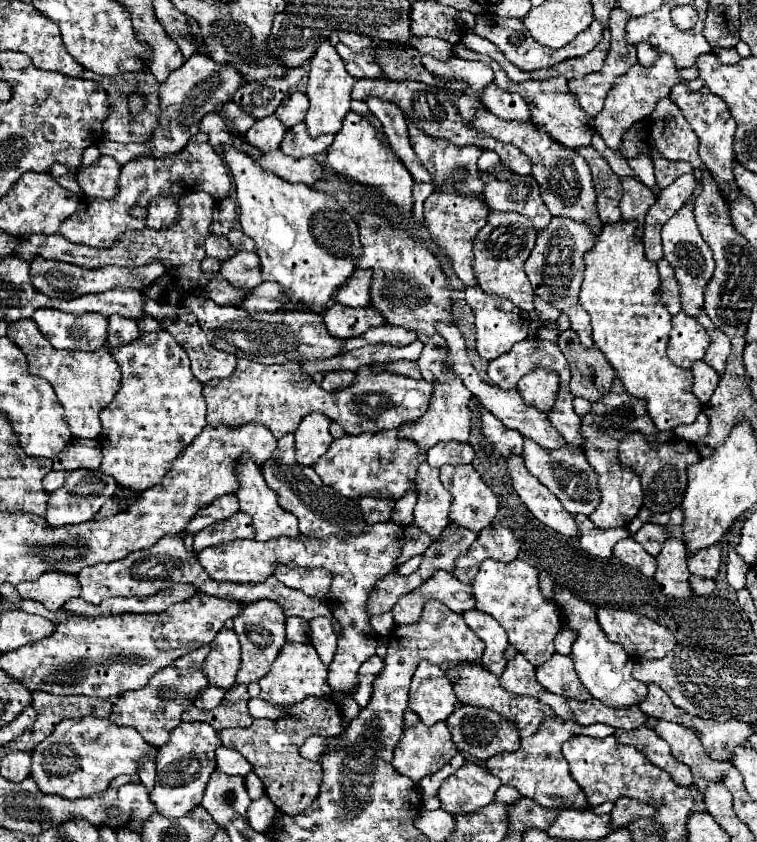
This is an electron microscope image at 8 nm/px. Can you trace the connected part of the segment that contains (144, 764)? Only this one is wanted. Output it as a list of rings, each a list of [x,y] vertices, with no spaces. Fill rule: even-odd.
[[[142,759],[142,761],[140,761],[140,773],[138,773],[138,777],[140,777],[140,781],[144,783],[144,787],[146,787],[148,791],[152,791],[154,781],[156,781],[156,765],[154,765],[152,759]]]

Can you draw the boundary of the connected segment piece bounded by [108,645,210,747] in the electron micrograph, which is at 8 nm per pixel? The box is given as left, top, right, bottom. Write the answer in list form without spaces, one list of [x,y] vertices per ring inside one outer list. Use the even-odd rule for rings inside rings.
[[[210,645],[198,647],[196,651],[190,651],[188,655],[176,659],[172,665],[158,671],[144,689],[128,691],[120,695],[108,719],[116,725],[134,727],[154,747],[162,747],[164,743],[168,743],[170,731],[182,723],[180,715],[196,701],[196,695],[200,693],[200,689],[208,685],[208,679],[202,669],[204,657],[208,657],[208,651],[210,651]]]

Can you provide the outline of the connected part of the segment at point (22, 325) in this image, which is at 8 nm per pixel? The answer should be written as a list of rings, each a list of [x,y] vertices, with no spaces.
[[[20,319],[20,323],[8,323],[8,337],[24,351],[24,355],[28,359],[28,371],[32,375],[38,375],[38,377],[46,379],[54,387],[54,393],[56,393],[58,401],[66,409],[66,419],[68,419],[72,435],[74,437],[82,437],[82,439],[98,439],[100,431],[102,431],[102,423],[100,423],[98,413],[100,413],[100,409],[104,409],[112,401],[114,393],[120,389],[120,369],[114,363],[110,351],[108,349],[96,349],[96,351],[56,351],[48,343],[48,339],[44,339],[44,335],[36,327],[36,323],[32,323],[32,319]]]

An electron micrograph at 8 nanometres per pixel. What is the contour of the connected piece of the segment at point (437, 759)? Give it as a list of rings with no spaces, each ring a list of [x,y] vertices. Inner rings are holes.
[[[416,723],[414,727],[404,727],[404,733],[400,737],[398,747],[394,749],[394,769],[402,775],[408,775],[412,781],[420,781],[424,775],[440,771],[446,761],[450,761],[458,753],[456,745],[450,739],[450,731],[446,723],[436,723],[432,727],[426,727],[424,723]]]

